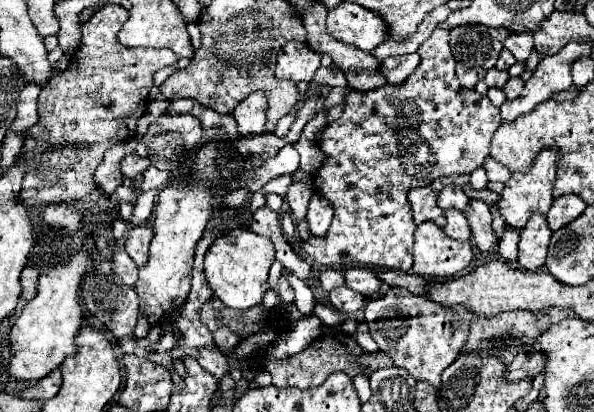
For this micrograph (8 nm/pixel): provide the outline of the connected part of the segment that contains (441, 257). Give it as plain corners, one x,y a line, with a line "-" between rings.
423,222
415,230
413,272
425,278
453,278
469,266
473,248
469,242
459,242
445,236
443,228
433,222

